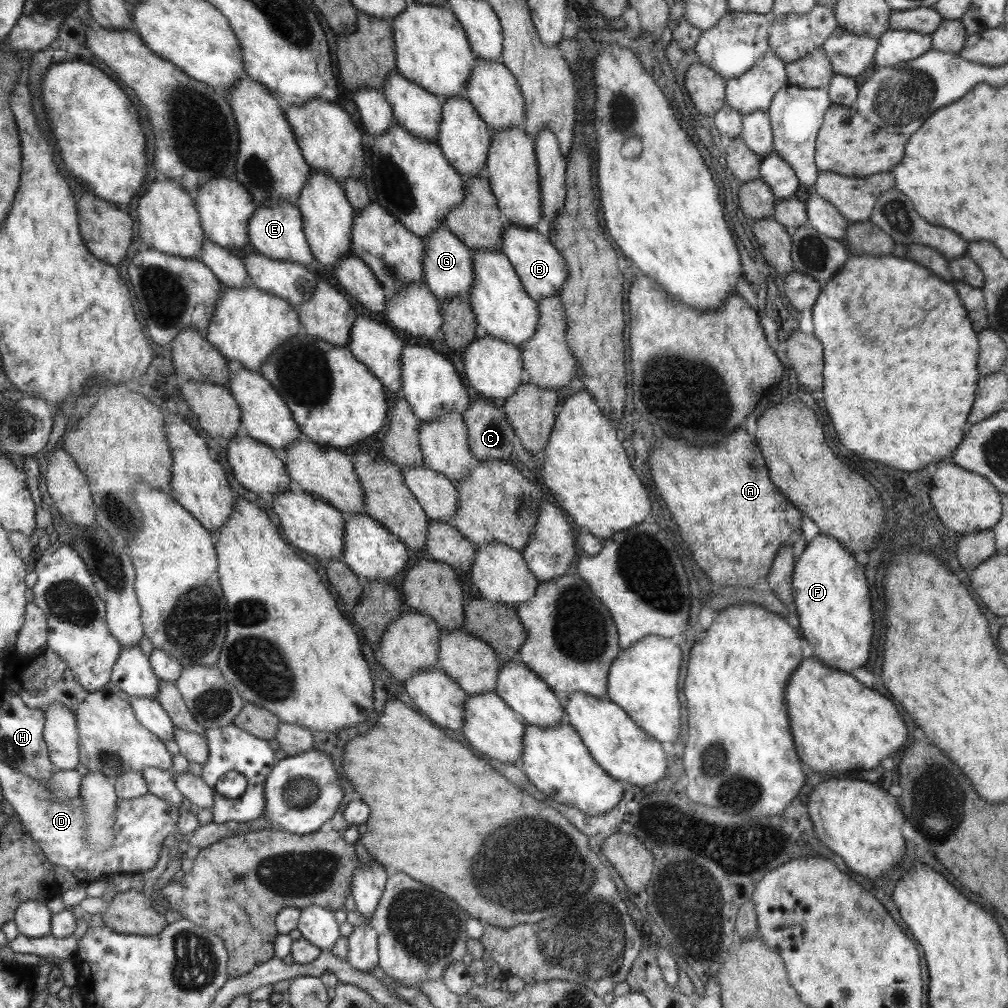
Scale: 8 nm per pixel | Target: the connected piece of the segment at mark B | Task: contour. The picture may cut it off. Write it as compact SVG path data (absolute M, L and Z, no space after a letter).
M521 225L503 227L501 251L513 265L522 286L535 300L558 295L567 280L567 264L558 249L550 242L550 236L541 228L526 228Z

